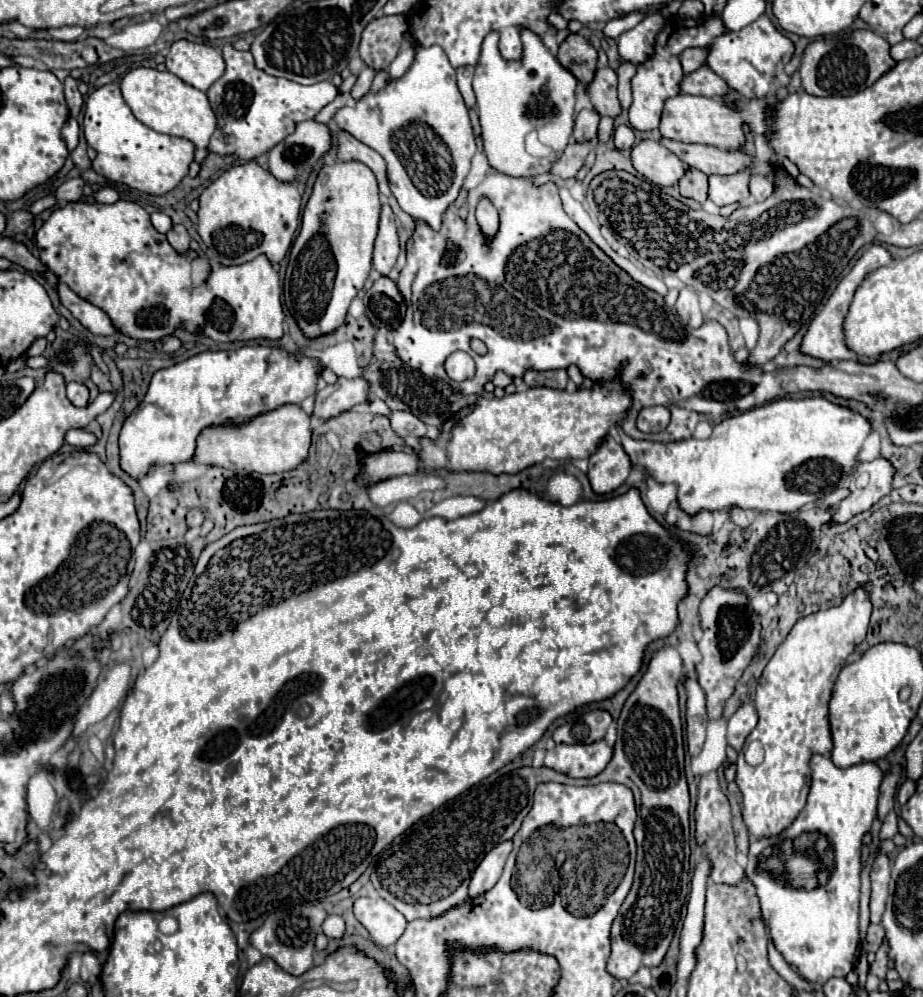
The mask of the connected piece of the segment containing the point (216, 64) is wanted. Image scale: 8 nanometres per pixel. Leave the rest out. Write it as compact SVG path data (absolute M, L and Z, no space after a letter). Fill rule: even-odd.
M186 40L172 44L164 64L168 72L202 92L206 92L224 74L226 68L224 58L218 50L208 44Z

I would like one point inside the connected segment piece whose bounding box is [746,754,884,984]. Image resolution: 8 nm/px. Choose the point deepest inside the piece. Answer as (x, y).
(817, 932)

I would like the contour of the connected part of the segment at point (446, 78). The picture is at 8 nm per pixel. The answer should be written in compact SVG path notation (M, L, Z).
M416 46L414 64L402 78L390 80L386 88L378 94L368 92L356 102L354 108L338 110L334 116L334 124L338 130L352 134L356 140L370 146L386 160L390 190L398 200L400 208L414 220L424 220L434 232L438 232L444 220L444 212L458 198L464 178L470 172L472 158L476 154L476 142L468 118L468 108L456 86L456 70L444 56L444 50L440 46Z

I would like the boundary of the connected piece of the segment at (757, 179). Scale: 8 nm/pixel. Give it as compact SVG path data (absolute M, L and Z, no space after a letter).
M752 176L752 178L750 178L750 194L752 194L758 202L766 200L772 192L774 192L774 184L772 184L768 178L764 178L764 176Z

